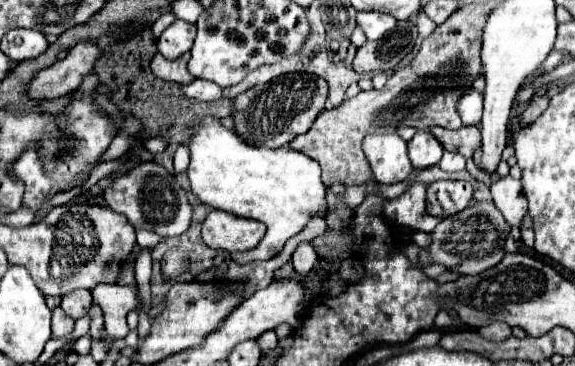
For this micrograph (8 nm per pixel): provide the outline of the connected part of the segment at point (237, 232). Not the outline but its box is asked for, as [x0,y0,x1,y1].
[202,211,264,251]

